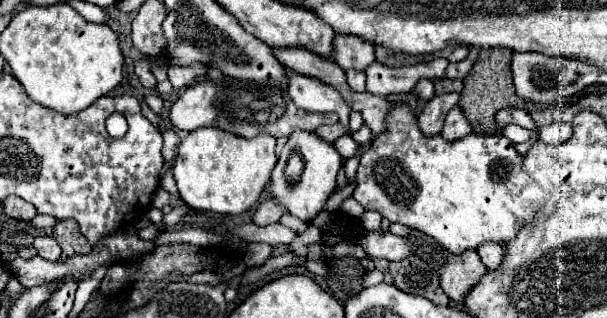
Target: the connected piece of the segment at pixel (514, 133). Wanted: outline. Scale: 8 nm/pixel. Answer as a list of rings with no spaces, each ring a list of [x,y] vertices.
[[[514,124],[506,126],[506,128],[502,130],[502,134],[504,134],[504,136],[506,136],[510,142],[514,142],[514,144],[524,142],[524,140],[528,140],[528,136],[532,136],[532,132],[530,132],[530,130],[520,128],[520,126],[514,126]]]

